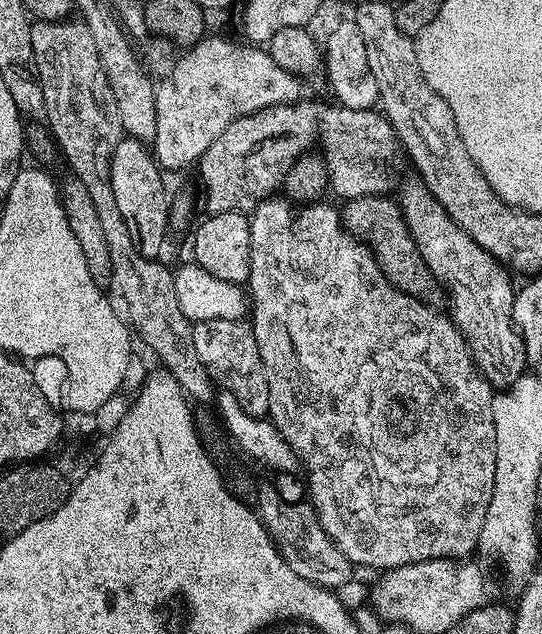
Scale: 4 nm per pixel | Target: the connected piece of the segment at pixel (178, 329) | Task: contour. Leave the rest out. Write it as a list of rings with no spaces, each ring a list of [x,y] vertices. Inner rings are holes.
[[[72,19],[68,20],[46,20],[44,22],[34,23],[31,27],[31,47],[35,49],[35,66],[37,67],[37,77],[43,86],[43,98],[45,99],[45,111],[43,113],[44,119],[49,119],[47,123],[48,131],[51,133],[56,147],[59,152],[65,155],[67,163],[73,167],[72,175],[76,179],[83,182],[83,186],[87,186],[87,194],[91,194],[91,202],[95,202],[95,210],[99,213],[99,222],[102,223],[103,235],[106,236],[107,252],[111,254],[111,268],[113,274],[111,277],[112,283],[117,283],[117,288],[121,291],[121,300],[125,303],[124,315],[127,317],[127,324],[130,329],[154,352],[155,355],[161,359],[160,364],[166,371],[169,371],[175,378],[175,382],[179,382],[181,391],[185,393],[190,401],[196,402],[198,405],[208,405],[215,396],[215,385],[209,379],[209,371],[203,366],[203,362],[199,358],[199,354],[195,354],[195,338],[193,337],[193,324],[183,314],[183,310],[179,310],[179,302],[175,298],[175,284],[173,282],[173,272],[170,269],[165,269],[160,259],[150,258],[139,254],[139,250],[135,246],[135,242],[131,242],[131,230],[127,230],[127,222],[123,218],[123,213],[119,211],[119,206],[115,203],[115,194],[111,190],[111,158],[115,154],[115,146],[119,146],[119,142],[123,138],[123,129],[119,122],[119,106],[115,106],[115,94],[111,90],[111,82],[107,82],[107,74],[103,70],[103,62],[99,58],[99,50],[95,50],[95,41],[91,38],[91,30],[87,30],[84,22],[76,22],[73,24]]]

